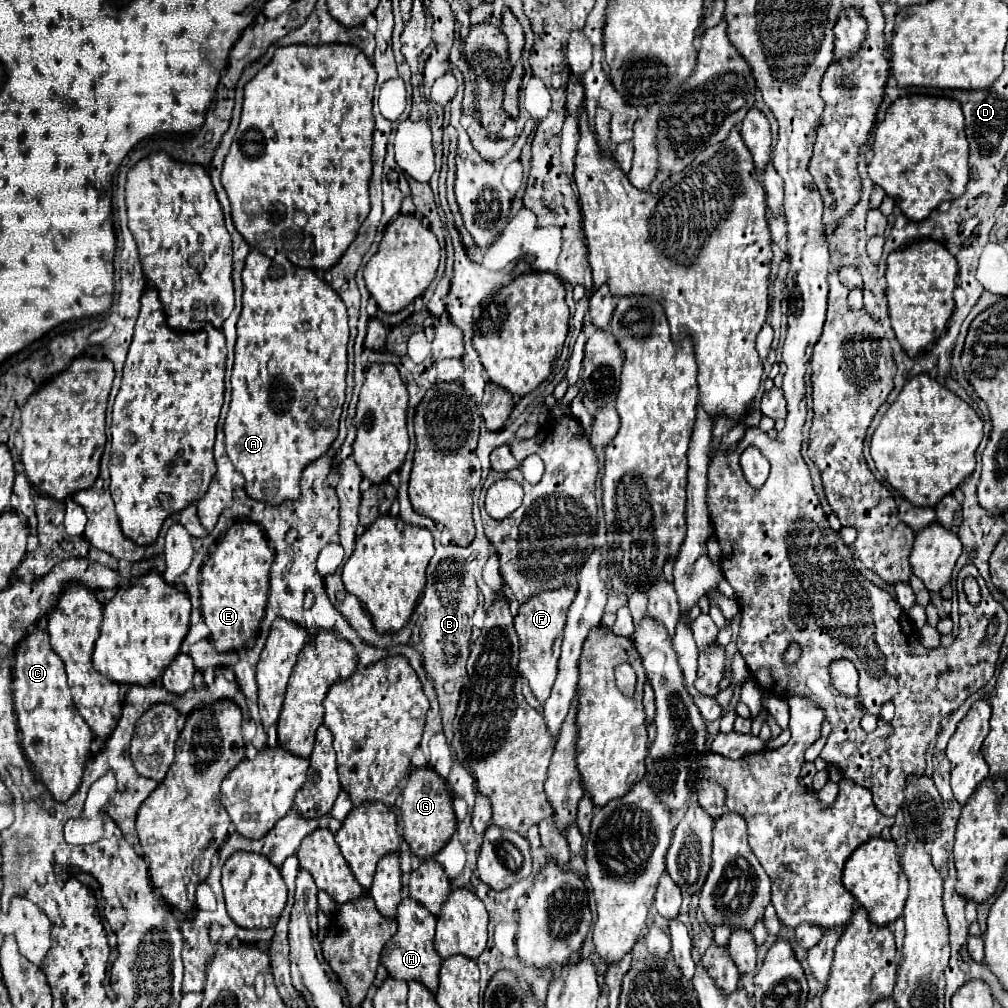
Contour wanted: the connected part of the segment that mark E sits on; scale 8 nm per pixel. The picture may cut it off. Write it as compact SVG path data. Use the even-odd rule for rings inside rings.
M233 523L225 539L215 545L201 575L201 611L211 631L209 639L217 651L239 651L251 637L259 633L259 623L265 615L269 571L273 563L273 551L255 523Z

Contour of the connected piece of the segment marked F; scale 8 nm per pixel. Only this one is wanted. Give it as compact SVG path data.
M563 585L561 589L555 589L555 591L537 593L521 605L515 617L515 629L521 641L519 669L521 669L521 675L529 681L531 693L539 699L539 703L545 703L549 699L553 681L557 677L559 657L561 657L561 633L567 621L569 605L573 603L575 595L577 595L577 585Z

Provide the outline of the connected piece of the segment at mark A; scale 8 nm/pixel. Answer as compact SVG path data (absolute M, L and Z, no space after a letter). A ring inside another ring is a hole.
M251 251L247 255L245 261L245 269L243 269L243 311L241 317L237 321L237 345L235 345L235 365L233 365L233 375L231 375L231 403L229 403L229 413L223 425L225 431L225 449L227 449L227 457L231 459L235 471L239 471L245 479L245 493L251 499L269 503L269 505L281 505L285 501L297 501L301 499L301 491L299 491L299 481L301 481L301 473L303 469L315 461L317 457L321 457L323 453L327 453L327 449L331 447L331 443L337 439L339 433L339 417L343 411L343 403L345 403L345 373L347 373L347 339L349 339L349 325L347 325L347 313L345 313L345 305L341 301L341 297L337 297L337 293L333 293L333 289L329 289L329 285L325 285L325 281L321 277L317 277L315 269L301 269L297 265L293 265L291 261L285 261L285 257L265 257L259 251Z

